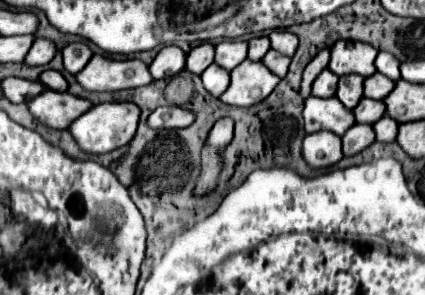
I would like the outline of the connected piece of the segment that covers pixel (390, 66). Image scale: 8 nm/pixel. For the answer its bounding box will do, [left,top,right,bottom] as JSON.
[376,52,400,80]

